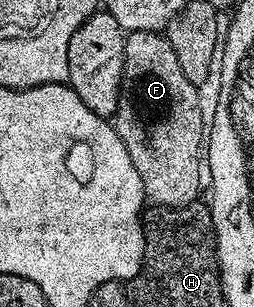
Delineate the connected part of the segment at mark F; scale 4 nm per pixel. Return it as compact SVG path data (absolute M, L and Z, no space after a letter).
M139 31L129 33L125 38L125 62L121 76L121 98L117 111L111 118L111 124L117 130L135 171L143 183L146 198L154 205L183 207L192 205L198 200L197 193L202 192L199 183L199 163L203 159L203 150L207 145L207 128L204 125L202 112L199 109L198 86L190 83L187 75L179 67L179 58L175 47L171 47L164 32Z

